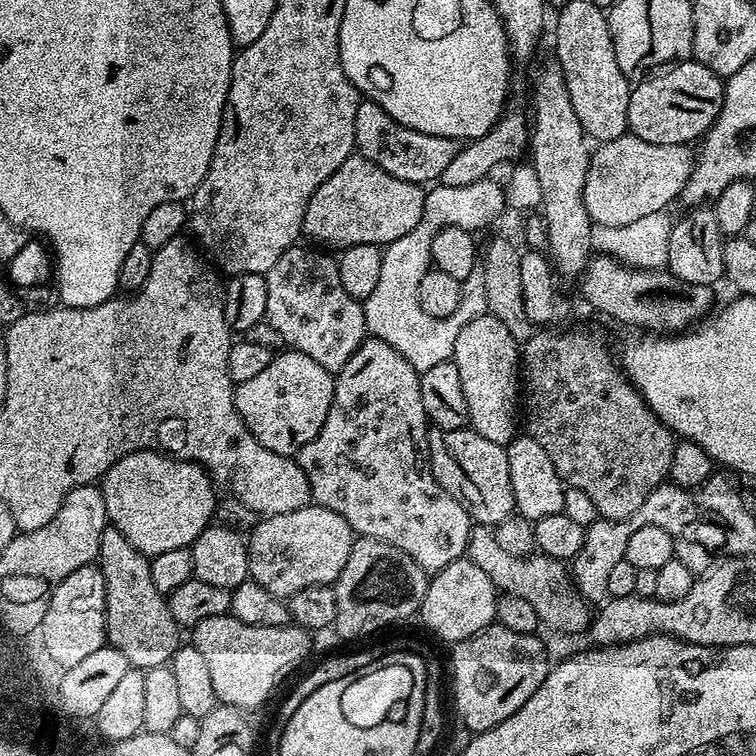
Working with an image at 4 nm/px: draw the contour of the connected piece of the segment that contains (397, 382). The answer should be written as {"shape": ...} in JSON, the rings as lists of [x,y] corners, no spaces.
{"shape":[[[366,338],[358,346],[358,350],[354,350],[354,354],[350,356],[350,362],[346,362],[346,366],[340,368],[335,381],[334,411],[326,414],[326,422],[322,422],[322,430],[318,430],[315,438],[306,446],[302,446],[298,453],[298,463],[308,479],[308,485],[312,491],[312,500],[326,510],[334,510],[334,514],[342,514],[342,518],[346,518],[346,522],[350,522],[353,533],[357,537],[381,540],[390,546],[398,546],[398,550],[410,554],[410,558],[414,558],[414,562],[418,562],[418,566],[424,569],[425,573],[441,572],[446,566],[450,566],[450,562],[461,559],[467,553],[468,536],[472,533],[474,521],[471,516],[466,514],[466,510],[459,502],[450,498],[450,494],[446,494],[446,490],[442,490],[442,486],[434,478],[432,465],[428,462],[430,421],[422,406],[420,372],[410,362],[406,362],[406,358],[402,358],[402,354],[398,354],[398,350],[394,350],[394,346],[375,338]]]}

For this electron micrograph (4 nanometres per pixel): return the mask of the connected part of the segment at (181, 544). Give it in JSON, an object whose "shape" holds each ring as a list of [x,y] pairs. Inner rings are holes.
{"shape":[[[132,452],[124,456],[99,481],[100,493],[104,496],[106,514],[111,527],[121,532],[145,556],[151,558],[166,554],[166,550],[188,548],[202,534],[202,530],[213,523],[217,511],[217,489],[211,476],[198,464],[177,460],[162,452]]]}

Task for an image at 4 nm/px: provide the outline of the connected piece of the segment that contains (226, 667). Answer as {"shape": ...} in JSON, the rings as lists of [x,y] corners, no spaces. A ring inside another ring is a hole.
{"shape":[[[231,614],[206,618],[191,629],[190,640],[205,658],[214,681],[214,694],[221,705],[249,710],[260,708],[272,696],[272,691],[284,680],[284,675],[299,660],[308,656],[313,637],[308,629],[291,622],[282,626],[246,626]]]}

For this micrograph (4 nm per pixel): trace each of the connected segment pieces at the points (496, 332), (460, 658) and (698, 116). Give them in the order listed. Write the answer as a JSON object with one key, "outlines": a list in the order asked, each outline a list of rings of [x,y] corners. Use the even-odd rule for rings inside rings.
{"outlines":[[[[489,312],[471,320],[467,319],[462,330],[459,331],[453,348],[453,360],[458,366],[462,379],[463,394],[466,395],[469,425],[482,438],[489,439],[496,445],[508,445],[515,439],[516,414],[520,412],[520,346],[509,330],[502,325],[498,318]]],[[[489,626],[477,636],[471,636],[465,640],[457,640],[451,645],[452,648],[452,692],[456,695],[456,712],[460,720],[469,728],[469,733],[485,732],[498,722],[506,722],[522,706],[526,706],[526,698],[542,686],[550,667],[548,652],[544,644],[536,634],[517,634],[515,630]]],[[[695,58],[681,60],[659,74],[649,75],[632,88],[628,107],[628,132],[650,143],[688,146],[692,144],[691,140],[699,141],[715,122],[722,110],[723,101],[724,80],[721,76],[714,74],[714,70],[706,70],[706,66],[699,64]]]]}

